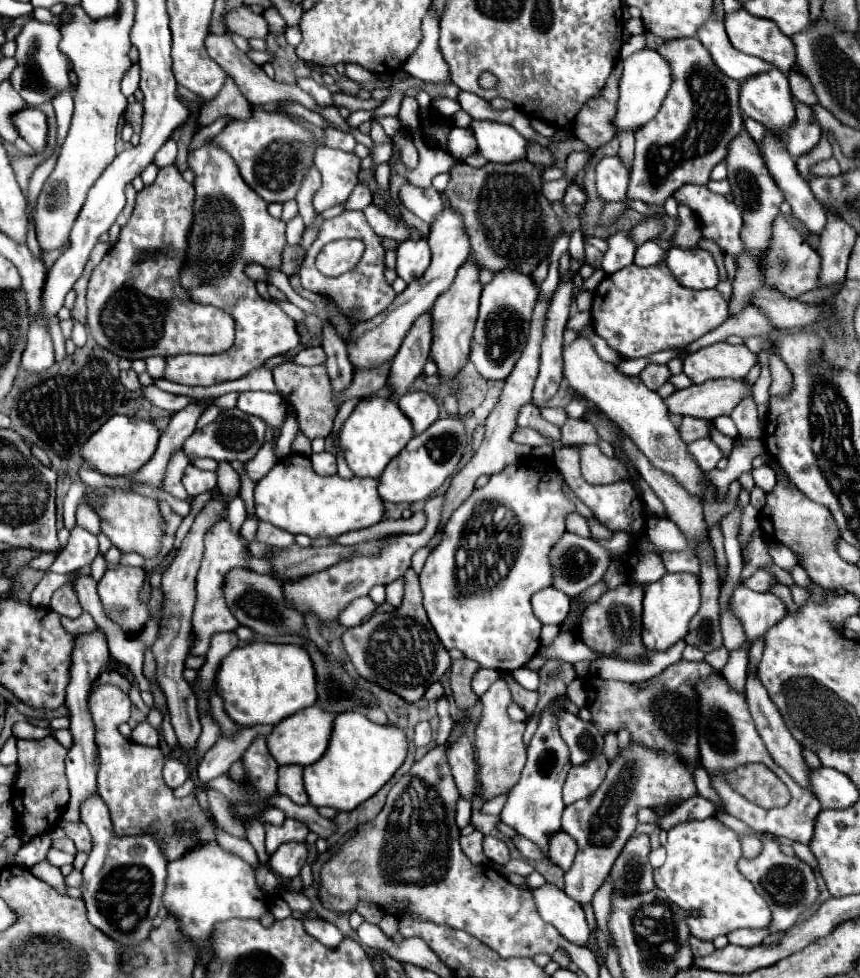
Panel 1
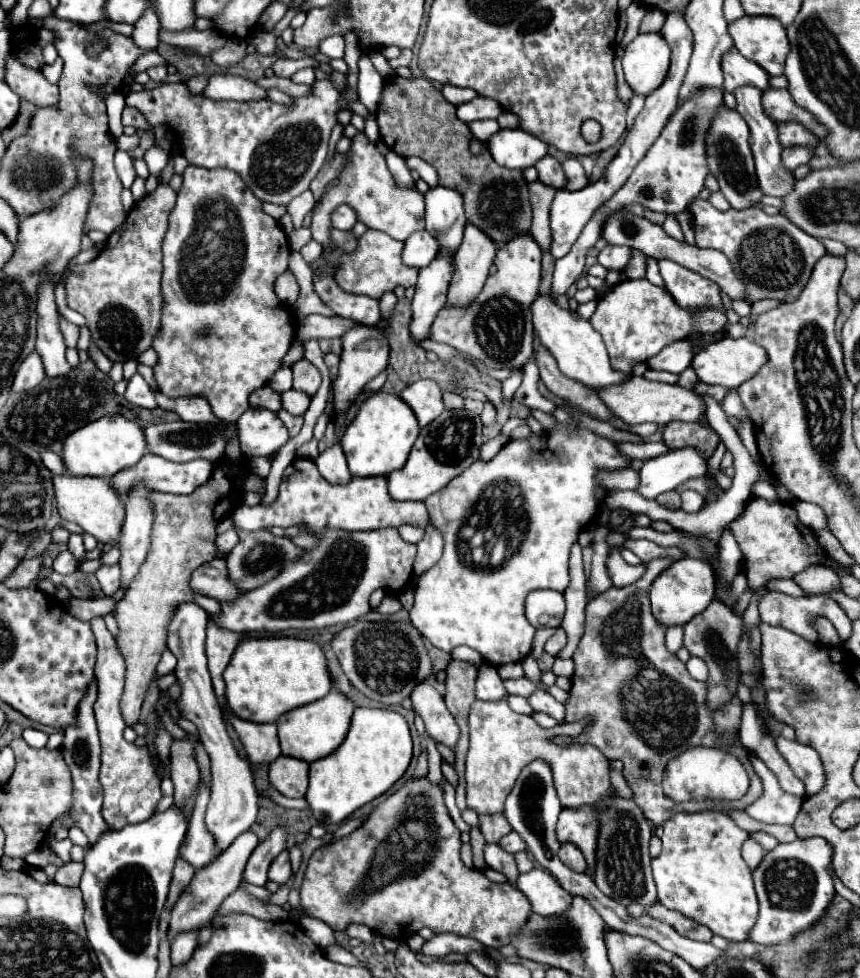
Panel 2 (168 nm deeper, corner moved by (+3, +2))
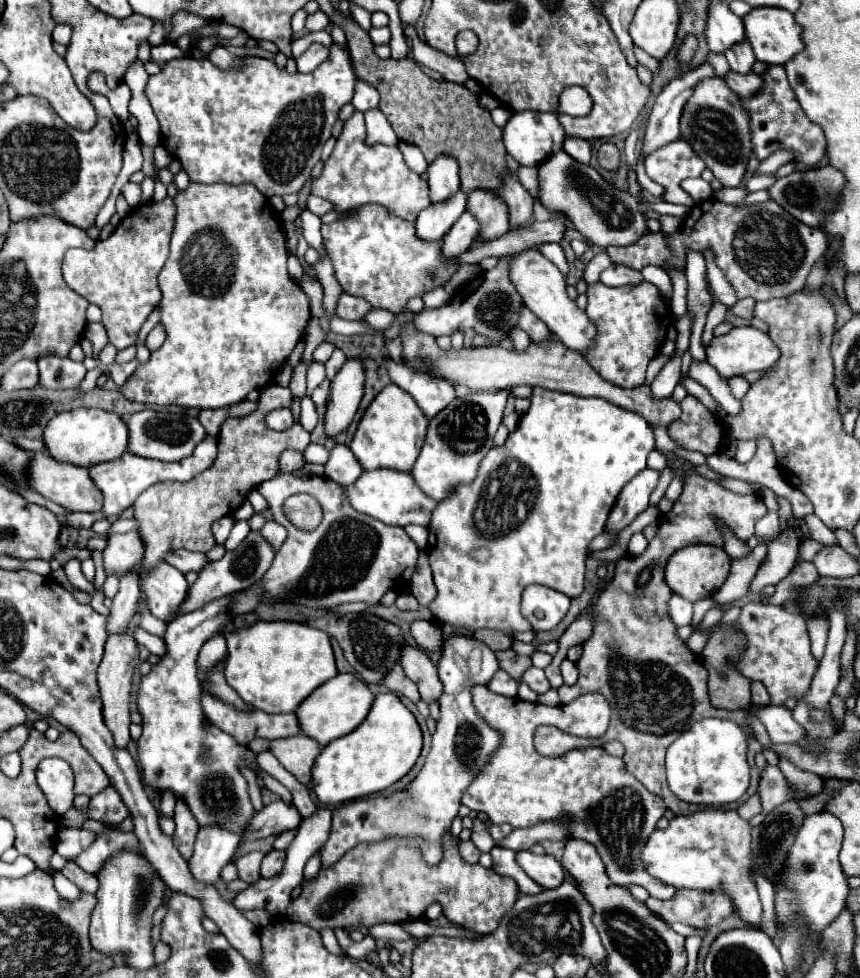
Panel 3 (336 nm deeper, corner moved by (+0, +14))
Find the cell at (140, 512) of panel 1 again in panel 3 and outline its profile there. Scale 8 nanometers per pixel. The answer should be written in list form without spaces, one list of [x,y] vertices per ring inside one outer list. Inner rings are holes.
[[[35,452],[33,460],[27,468],[27,474],[29,474],[29,486],[35,492],[45,496],[47,500],[57,502],[65,510],[69,510],[69,512],[101,512],[103,498],[101,498],[101,492],[97,490],[97,486],[93,486],[93,480],[89,478],[87,468],[67,464],[67,462],[57,462],[53,456],[49,456],[45,452]]]

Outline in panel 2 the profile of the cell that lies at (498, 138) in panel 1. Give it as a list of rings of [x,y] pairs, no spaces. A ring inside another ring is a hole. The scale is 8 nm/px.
[[[522,128],[498,130],[488,140],[492,158],[508,170],[524,170],[534,166],[548,154],[548,144],[534,134],[526,134]]]

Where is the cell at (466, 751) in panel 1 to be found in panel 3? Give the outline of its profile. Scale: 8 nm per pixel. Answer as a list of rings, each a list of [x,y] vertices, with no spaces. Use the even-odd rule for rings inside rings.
[[[411,646],[401,648],[401,668],[417,684],[421,698],[427,704],[439,702],[441,698],[441,678],[437,678],[437,666],[431,658]]]

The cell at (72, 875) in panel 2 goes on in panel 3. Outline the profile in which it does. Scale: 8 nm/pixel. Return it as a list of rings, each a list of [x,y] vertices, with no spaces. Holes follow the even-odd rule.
[[[67,862],[65,864],[65,868],[61,870],[79,890],[85,890],[85,892],[89,892],[89,894],[95,894],[95,890],[97,890],[97,878],[93,876],[93,874],[87,874],[87,872],[83,872],[77,864],[73,864],[73,862]]]

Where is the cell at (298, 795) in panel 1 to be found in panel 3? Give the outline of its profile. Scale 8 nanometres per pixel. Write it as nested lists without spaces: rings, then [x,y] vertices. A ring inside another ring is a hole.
[[[297,734],[291,738],[281,738],[271,742],[271,752],[281,762],[285,770],[289,770],[303,786],[311,784],[311,766],[321,752],[319,744],[305,734]]]

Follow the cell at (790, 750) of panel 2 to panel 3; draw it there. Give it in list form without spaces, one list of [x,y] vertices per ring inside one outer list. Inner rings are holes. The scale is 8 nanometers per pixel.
[[[765,706],[759,708],[759,720],[765,724],[771,742],[787,742],[787,744],[797,744],[801,738],[805,738],[805,728],[799,726],[791,712],[785,706]]]

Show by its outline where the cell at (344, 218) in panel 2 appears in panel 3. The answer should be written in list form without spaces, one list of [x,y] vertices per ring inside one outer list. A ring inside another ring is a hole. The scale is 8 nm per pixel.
[[[309,196],[309,198],[307,198],[307,210],[315,212],[317,216],[323,216],[323,214],[327,214],[327,212],[333,212],[335,206],[333,206],[329,200],[323,200],[323,198],[319,198],[319,196]]]

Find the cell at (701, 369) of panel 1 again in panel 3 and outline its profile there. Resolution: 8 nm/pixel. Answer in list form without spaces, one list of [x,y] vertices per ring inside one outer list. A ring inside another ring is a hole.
[[[751,326],[733,328],[725,336],[715,336],[711,340],[711,344],[707,346],[707,362],[711,366],[715,366],[715,370],[723,378],[741,376],[741,374],[751,372],[751,370],[757,370],[757,372],[767,370],[769,366],[773,366],[777,362],[777,358],[779,358],[779,350],[773,344],[773,340],[767,336],[767,332],[761,332],[761,330],[751,328]]]

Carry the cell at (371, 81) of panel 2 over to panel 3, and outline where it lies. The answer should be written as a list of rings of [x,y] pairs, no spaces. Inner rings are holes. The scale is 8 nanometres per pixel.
[[[371,28],[369,36],[371,36],[371,40],[373,40],[375,44],[389,44],[389,42],[391,42],[391,32],[389,32],[389,28]]]

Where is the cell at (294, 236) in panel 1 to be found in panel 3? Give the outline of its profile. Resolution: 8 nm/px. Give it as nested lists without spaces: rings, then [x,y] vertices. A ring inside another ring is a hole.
[[[305,210],[301,214],[301,220],[303,220],[303,236],[305,240],[315,246],[319,250],[320,257],[323,256],[323,238],[321,238],[321,218],[309,210]]]

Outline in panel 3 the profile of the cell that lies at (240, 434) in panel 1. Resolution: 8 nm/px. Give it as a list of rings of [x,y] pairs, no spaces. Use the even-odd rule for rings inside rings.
[[[143,410],[127,418],[129,428],[129,450],[133,454],[145,458],[159,458],[159,460],[181,460],[193,452],[197,442],[205,438],[205,428],[201,422],[187,414],[173,414],[167,410]]]

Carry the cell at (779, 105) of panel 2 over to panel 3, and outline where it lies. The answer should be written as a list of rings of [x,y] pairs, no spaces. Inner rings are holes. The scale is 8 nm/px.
[[[729,72],[725,76],[725,82],[741,98],[751,98],[753,94],[757,94],[761,90],[763,76],[759,76],[759,74],[737,74],[737,72]]]

